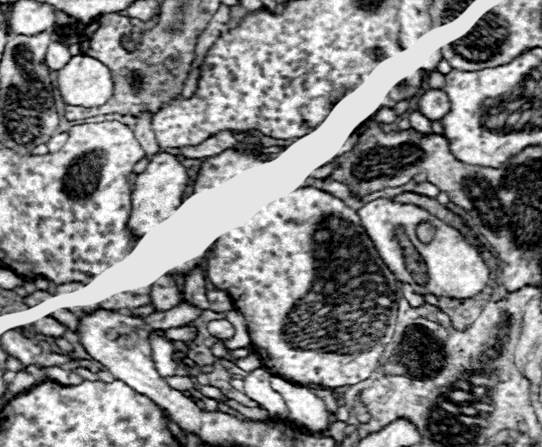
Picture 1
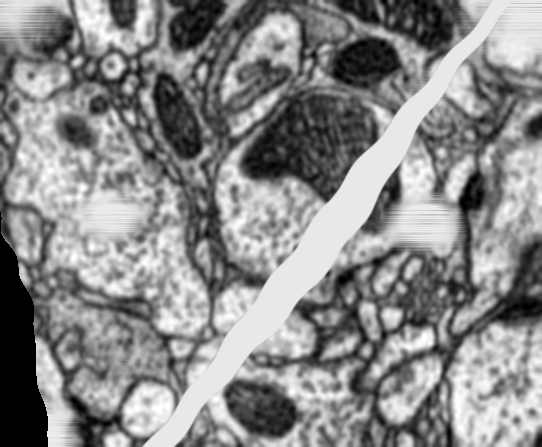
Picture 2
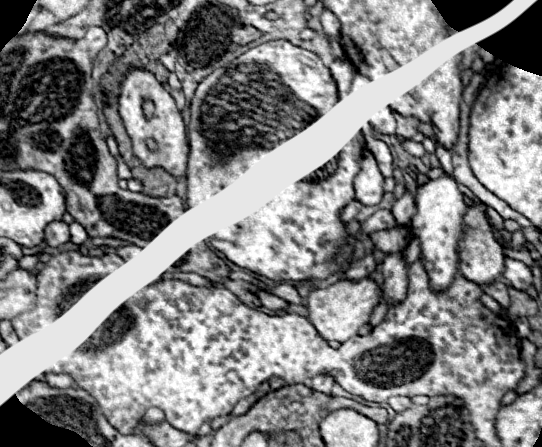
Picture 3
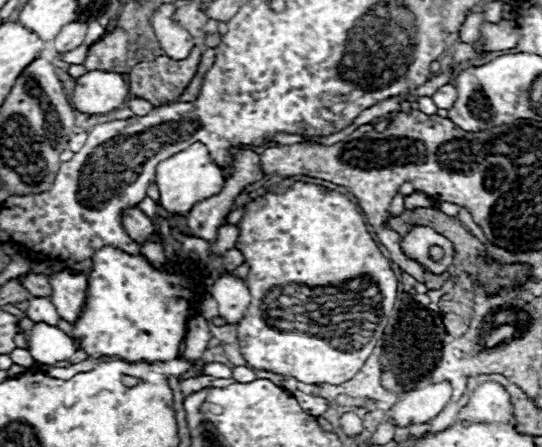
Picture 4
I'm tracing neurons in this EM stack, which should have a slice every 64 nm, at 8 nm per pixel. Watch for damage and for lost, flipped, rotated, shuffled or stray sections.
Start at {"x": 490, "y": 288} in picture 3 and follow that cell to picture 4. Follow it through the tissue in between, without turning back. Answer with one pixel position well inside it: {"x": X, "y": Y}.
{"x": 37, "y": 286}

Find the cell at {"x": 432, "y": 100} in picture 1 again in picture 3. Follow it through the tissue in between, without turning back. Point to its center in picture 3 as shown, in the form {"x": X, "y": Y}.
{"x": 57, "y": 233}

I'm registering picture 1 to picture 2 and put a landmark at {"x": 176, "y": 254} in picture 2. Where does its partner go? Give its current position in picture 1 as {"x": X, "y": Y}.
{"x": 234, "y": 123}

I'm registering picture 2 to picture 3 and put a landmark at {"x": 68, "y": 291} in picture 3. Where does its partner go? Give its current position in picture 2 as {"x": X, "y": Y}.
{"x": 74, "y": 110}

